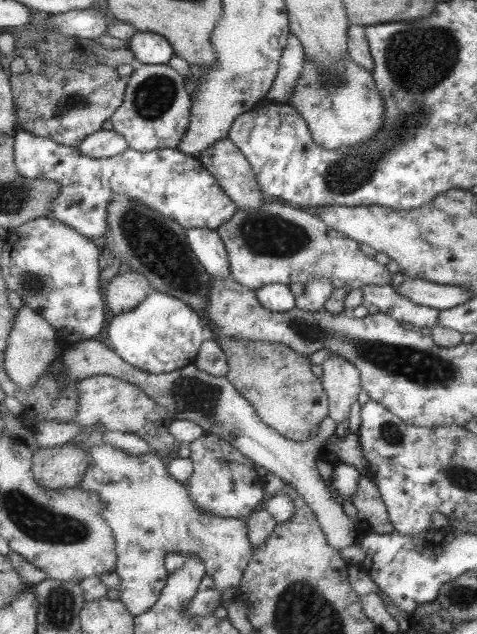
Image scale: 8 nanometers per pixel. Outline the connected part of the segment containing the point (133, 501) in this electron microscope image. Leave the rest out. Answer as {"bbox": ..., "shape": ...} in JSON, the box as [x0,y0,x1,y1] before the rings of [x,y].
{"bbox":[79,439,253,617],"shape":[[[103,439],[97,443],[85,441],[83,446],[88,449],[92,464],[89,464],[88,472],[79,486],[85,491],[97,492],[108,507],[104,518],[112,525],[117,542],[118,563],[115,571],[122,579],[120,600],[135,617],[148,612],[160,600],[171,574],[165,567],[165,560],[172,553],[191,553],[199,557],[220,594],[229,588],[239,588],[241,576],[253,553],[248,540],[248,527],[243,518],[221,517],[211,512],[202,512],[193,501],[188,483],[175,479],[169,473],[168,464],[165,465],[163,459],[154,451],[139,455],[130,454],[103,442]]]}

